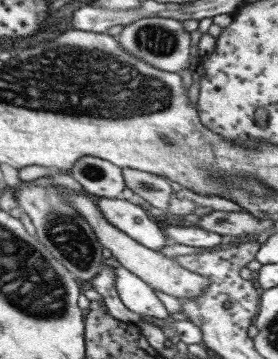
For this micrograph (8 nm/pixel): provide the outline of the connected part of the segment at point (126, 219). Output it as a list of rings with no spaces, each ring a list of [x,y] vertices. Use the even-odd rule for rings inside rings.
[[[98,197],[95,201],[101,214],[117,230],[124,232],[139,244],[156,251],[166,245],[164,232],[141,205],[135,205],[121,197]]]

